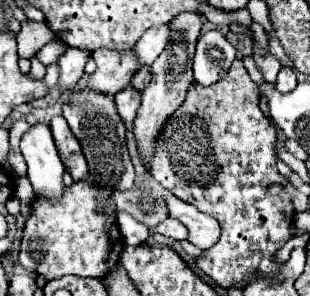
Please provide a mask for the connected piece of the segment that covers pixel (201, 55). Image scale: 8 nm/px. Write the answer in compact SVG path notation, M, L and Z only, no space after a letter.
M207 31L197 41L197 53L193 59L195 81L201 85L213 85L229 71L237 49L219 31Z

